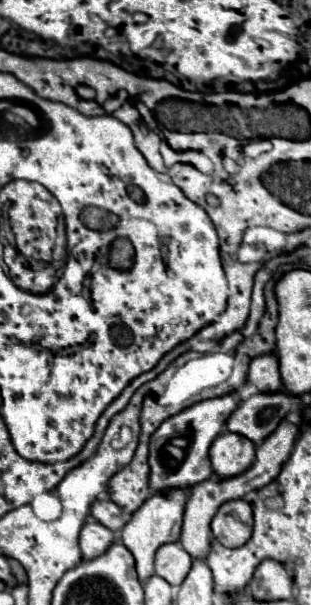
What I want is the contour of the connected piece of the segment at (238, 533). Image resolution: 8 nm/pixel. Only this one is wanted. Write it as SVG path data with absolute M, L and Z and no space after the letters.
M244 499L226 501L212 519L212 533L224 547L242 547L252 537L252 505Z

